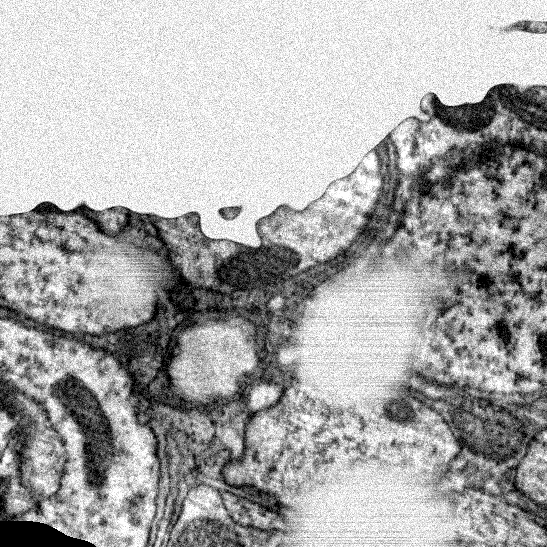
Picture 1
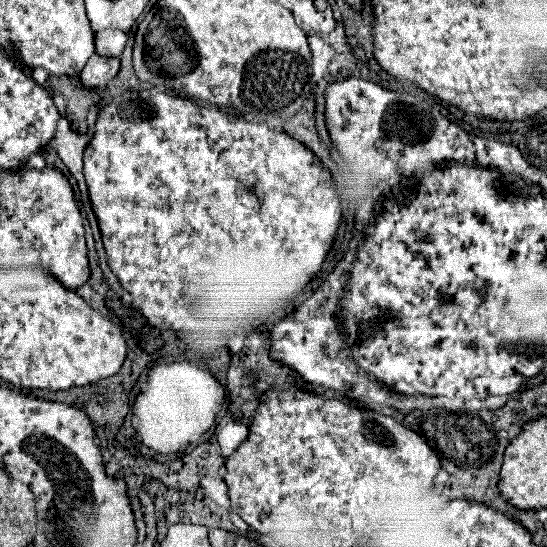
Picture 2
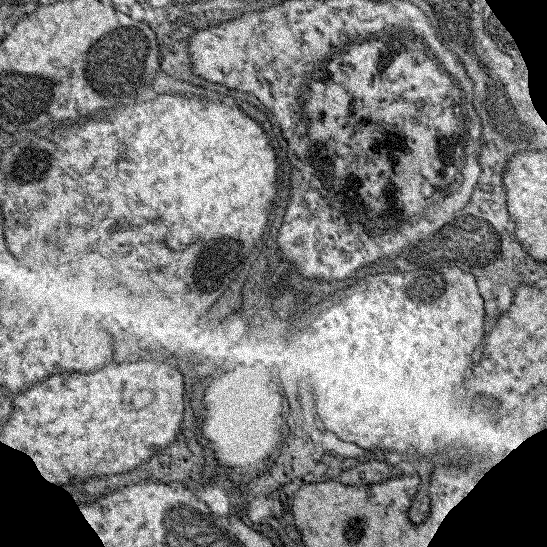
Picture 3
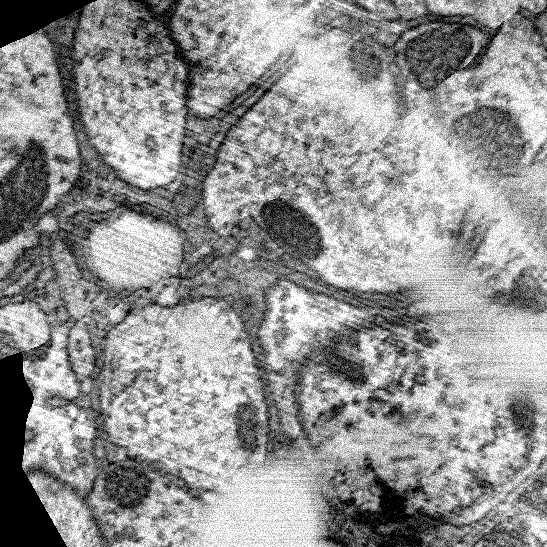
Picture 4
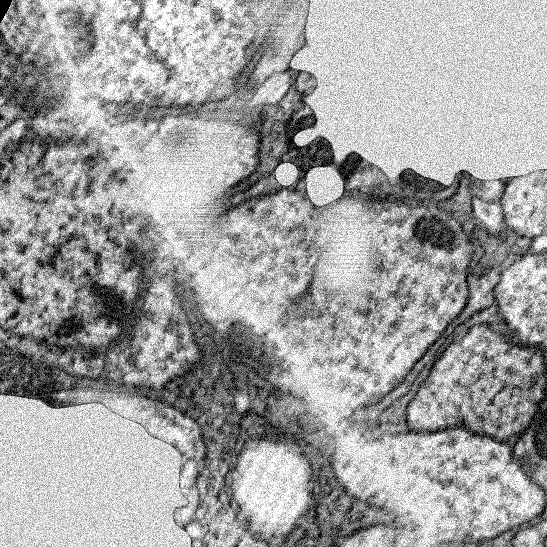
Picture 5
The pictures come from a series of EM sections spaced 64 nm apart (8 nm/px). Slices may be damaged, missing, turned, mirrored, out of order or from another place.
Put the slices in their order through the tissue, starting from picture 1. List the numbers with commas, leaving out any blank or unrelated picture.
1, 2, 4, 5, 3

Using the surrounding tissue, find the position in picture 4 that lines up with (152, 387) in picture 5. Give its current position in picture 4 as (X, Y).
(264, 340)

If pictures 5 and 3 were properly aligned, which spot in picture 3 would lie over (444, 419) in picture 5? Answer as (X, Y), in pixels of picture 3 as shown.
(68, 358)

